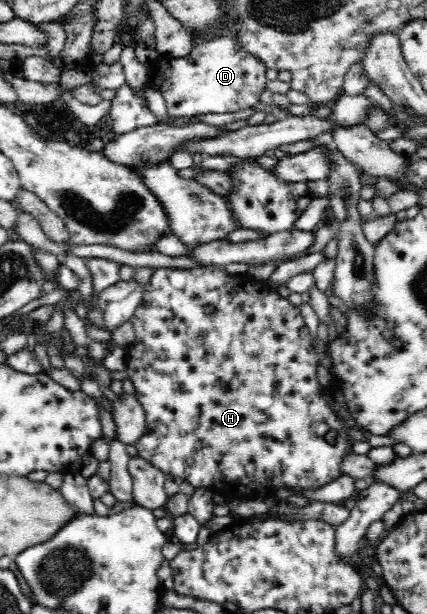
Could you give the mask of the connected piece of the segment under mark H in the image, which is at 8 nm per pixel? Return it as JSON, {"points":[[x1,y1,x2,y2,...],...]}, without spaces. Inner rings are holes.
{"points":[[206,265,203,269,198,266,162,266,155,268,154,274,150,276,149,283,142,292,142,300,129,321,134,327,136,338,130,347,125,348,128,357,127,369,134,395,141,402,146,416,145,432,134,442,134,446,144,460,151,462,168,476,179,476,194,488,205,487,213,492,221,492,228,500,270,498,276,496,280,489,290,489,295,491,294,495,304,496,301,491,317,491,343,474,341,462,349,432,343,420,331,408,334,401,329,401,330,399,322,394,327,389,324,384,326,376,320,369,313,347,313,337,304,323,300,307,289,301,288,297,284,298,280,293,270,289,269,282,257,277,253,271,235,275,224,271,218,265],[328,430,336,430,338,433,334,444,329,444,324,439,324,434]]}

